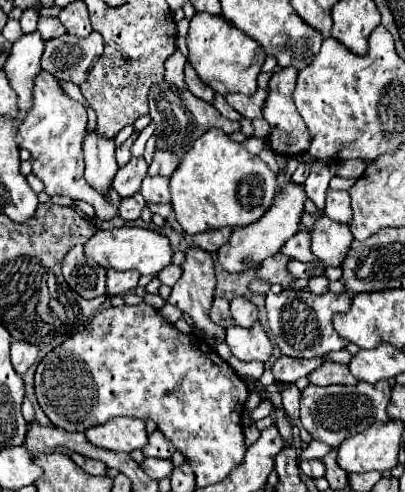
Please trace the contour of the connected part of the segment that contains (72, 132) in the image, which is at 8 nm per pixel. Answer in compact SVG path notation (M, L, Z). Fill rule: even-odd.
M41 71L35 79L33 91L33 109L29 111L27 119L19 127L17 145L25 147L31 153L33 173L45 183L45 191L49 195L67 195L73 199L87 201L95 209L95 217L99 221L111 221L117 217L117 207L121 197L113 191L113 203L105 199L105 195L97 195L83 177L83 153L81 153L81 139L88 127L86 109L79 101L69 99L57 85L57 79L45 71Z

